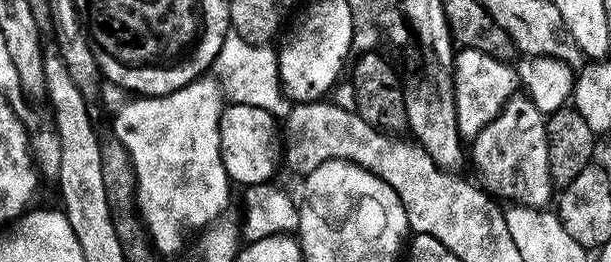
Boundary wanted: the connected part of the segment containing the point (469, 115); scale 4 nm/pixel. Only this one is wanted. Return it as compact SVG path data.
M460 49L455 56L455 103L460 136L465 140L476 139L520 88L519 72L514 65L485 56L485 52Z

